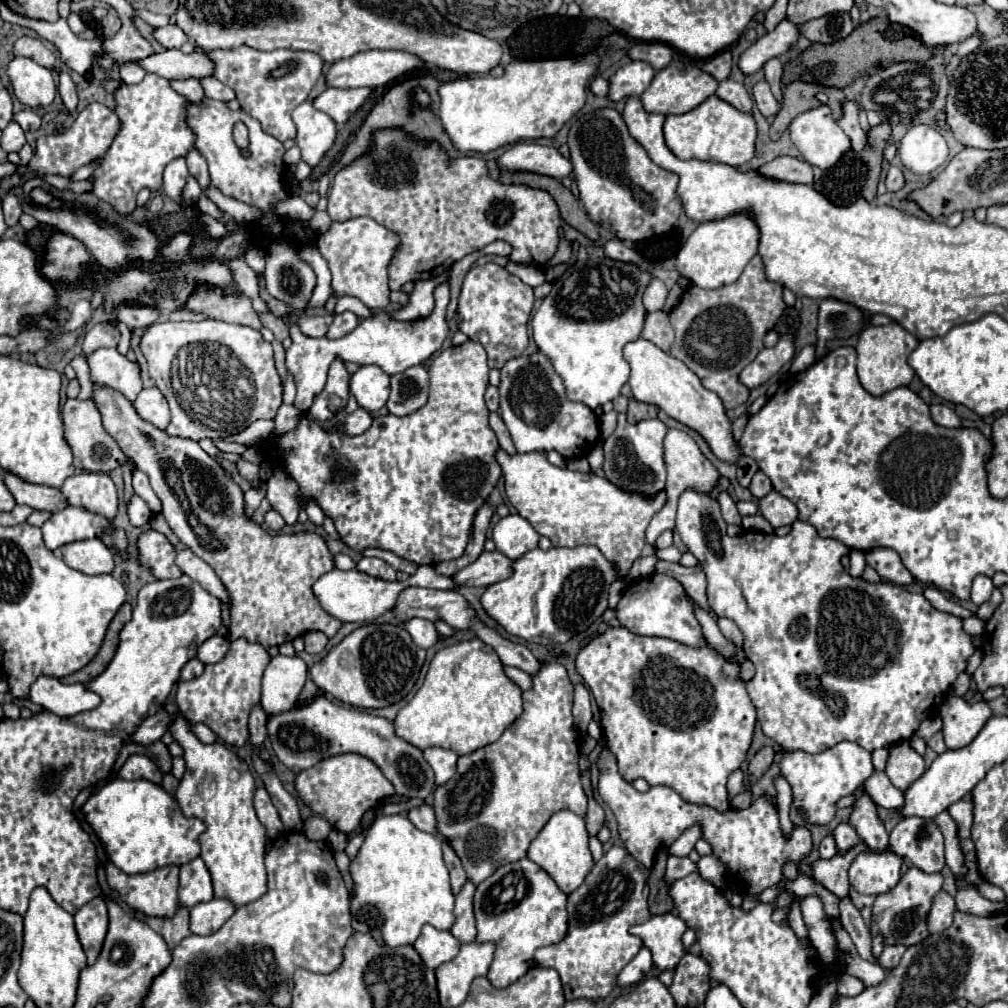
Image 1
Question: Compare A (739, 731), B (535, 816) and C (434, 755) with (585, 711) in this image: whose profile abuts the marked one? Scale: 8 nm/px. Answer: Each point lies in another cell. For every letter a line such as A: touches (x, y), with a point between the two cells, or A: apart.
A: touches (588, 689)
B: touches (572, 713)
C: apart

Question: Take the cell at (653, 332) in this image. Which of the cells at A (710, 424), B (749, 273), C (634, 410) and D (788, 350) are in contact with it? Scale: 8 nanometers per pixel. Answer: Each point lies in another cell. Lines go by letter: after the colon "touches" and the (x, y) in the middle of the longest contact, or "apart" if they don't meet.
A: touches (654, 343)
B: touches (673, 330)
C: apart
D: apart

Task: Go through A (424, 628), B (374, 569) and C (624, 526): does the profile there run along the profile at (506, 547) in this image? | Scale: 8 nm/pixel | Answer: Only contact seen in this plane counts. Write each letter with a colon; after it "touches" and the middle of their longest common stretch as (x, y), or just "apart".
A: apart
B: apart
C: touches (529, 522)

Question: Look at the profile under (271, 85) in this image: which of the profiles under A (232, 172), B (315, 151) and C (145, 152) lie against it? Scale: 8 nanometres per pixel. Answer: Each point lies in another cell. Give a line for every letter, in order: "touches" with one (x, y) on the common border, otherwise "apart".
A: touches (260, 125)
B: touches (294, 121)
C: apart

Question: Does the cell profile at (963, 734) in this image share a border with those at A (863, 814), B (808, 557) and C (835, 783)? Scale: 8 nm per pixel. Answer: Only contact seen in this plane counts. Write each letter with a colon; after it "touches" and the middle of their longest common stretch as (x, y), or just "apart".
A: apart
B: touches (942, 704)
C: apart

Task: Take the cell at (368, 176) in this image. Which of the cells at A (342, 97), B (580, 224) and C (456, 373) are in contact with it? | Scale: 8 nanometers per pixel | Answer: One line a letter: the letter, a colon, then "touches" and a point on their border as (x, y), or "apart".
A: apart
B: touches (537, 188)
C: apart

